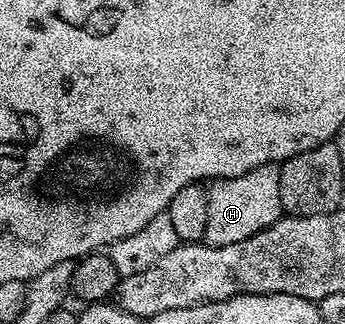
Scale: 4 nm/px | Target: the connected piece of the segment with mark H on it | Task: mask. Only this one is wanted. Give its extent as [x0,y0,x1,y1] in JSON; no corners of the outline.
[203,165,284,247]

